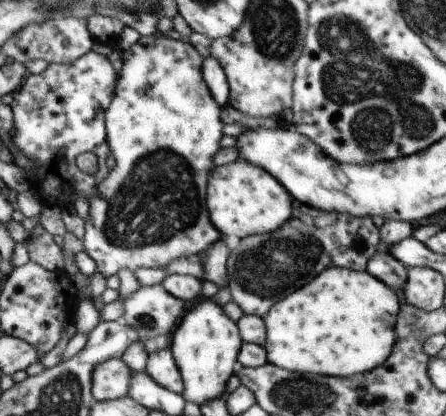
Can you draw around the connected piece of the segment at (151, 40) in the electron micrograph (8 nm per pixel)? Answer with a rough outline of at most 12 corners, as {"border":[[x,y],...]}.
{"border":[[191,43],[121,52],[115,167],[84,251],[105,279],[222,236],[220,107]]}

